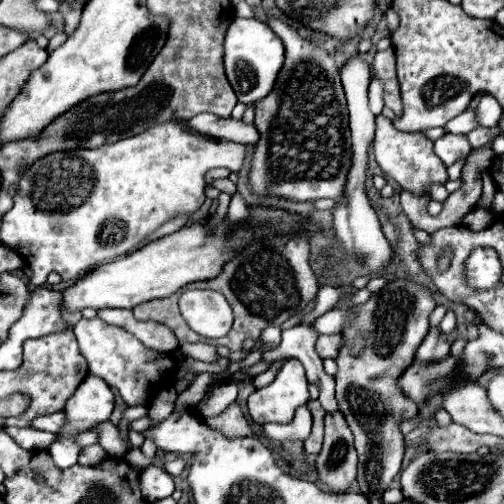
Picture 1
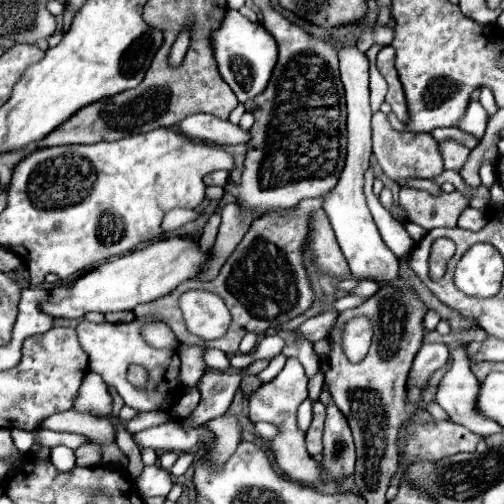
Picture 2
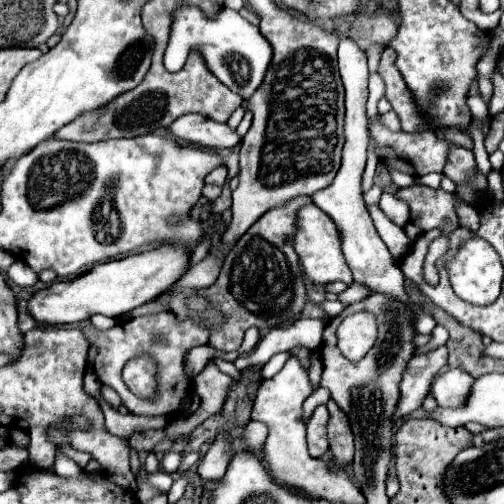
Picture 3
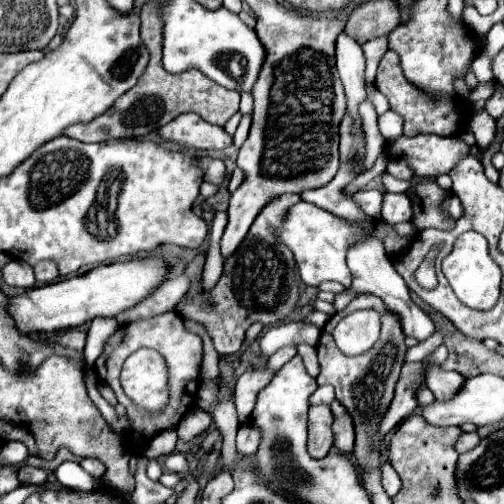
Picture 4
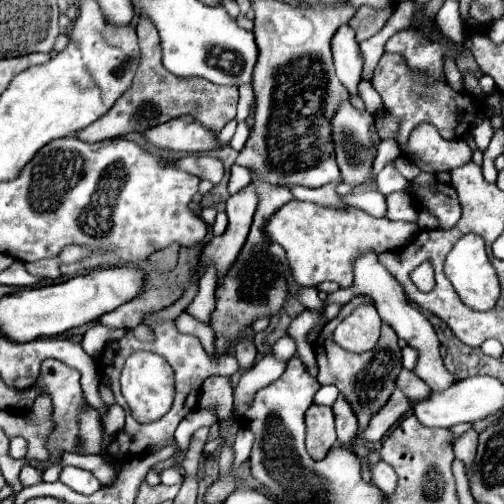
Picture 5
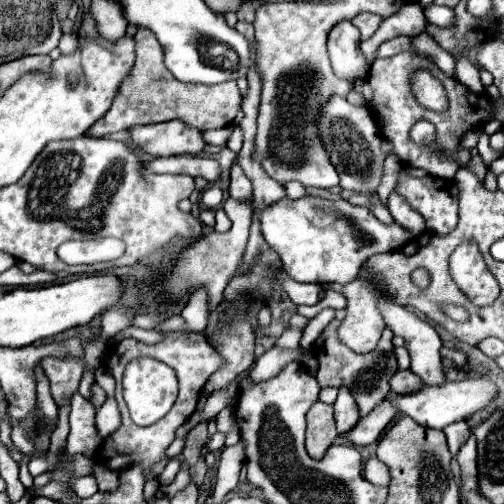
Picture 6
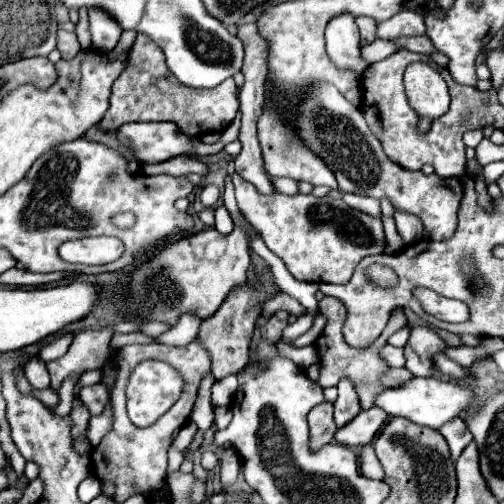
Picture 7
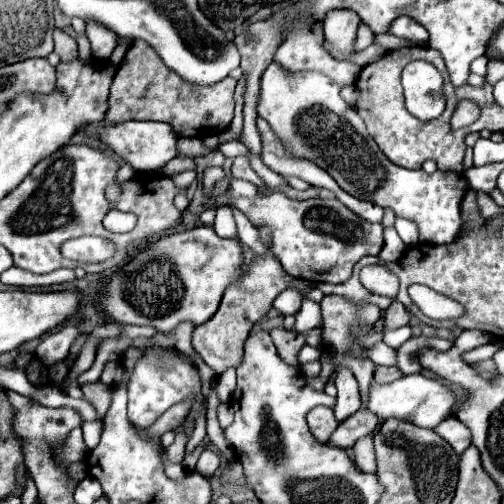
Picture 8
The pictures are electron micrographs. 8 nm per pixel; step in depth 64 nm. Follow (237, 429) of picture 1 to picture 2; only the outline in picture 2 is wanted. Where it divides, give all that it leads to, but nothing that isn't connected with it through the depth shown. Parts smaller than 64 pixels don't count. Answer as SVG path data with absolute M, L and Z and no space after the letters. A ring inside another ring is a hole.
M226 412L224 416L210 420L206 426L216 434L216 444L210 452L210 460L216 460L216 464L222 464L236 450L242 438L242 426L232 412Z

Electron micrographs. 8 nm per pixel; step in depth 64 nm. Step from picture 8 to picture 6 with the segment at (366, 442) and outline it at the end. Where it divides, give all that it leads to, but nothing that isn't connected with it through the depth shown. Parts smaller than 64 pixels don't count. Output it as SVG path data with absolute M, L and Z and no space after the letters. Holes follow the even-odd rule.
M372 456L372 458L366 462L364 476L366 476L372 484L376 484L376 486L388 486L388 484L390 484L388 466L386 466L384 462L380 462L376 456Z

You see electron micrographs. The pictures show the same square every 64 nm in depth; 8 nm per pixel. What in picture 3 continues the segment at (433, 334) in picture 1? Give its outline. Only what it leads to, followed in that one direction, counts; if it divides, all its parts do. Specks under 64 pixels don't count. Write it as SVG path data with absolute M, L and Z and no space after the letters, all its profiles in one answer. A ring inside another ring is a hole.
M440 346L424 356L414 356L404 370L404 378L400 382L400 404L396 408L396 420L410 416L418 410L430 392L430 384L436 374L446 366L448 348Z

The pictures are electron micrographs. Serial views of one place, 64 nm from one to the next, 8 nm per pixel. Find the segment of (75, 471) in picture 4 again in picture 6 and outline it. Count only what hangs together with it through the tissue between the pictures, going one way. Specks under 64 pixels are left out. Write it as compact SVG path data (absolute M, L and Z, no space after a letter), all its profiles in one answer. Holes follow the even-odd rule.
M90 474L90 476L76 476L72 478L72 490L80 496L80 498L88 498L92 494L98 492L98 484L96 484L96 478Z

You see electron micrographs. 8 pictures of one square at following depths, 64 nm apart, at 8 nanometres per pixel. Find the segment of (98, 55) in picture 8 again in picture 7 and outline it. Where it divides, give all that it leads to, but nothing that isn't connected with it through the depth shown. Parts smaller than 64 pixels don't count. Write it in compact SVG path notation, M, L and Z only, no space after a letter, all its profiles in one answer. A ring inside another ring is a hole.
M92 8L90 10L90 34L92 34L94 48L110 52L118 44L122 28L120 24L116 24L116 20L108 18L108 12L100 12L100 8Z

